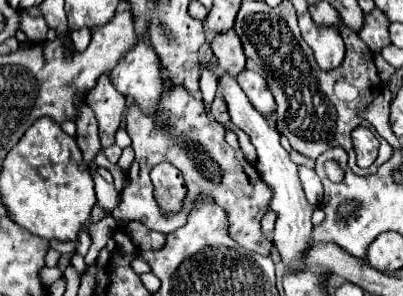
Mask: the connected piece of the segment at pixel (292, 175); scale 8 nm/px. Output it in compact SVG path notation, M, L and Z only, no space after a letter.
M223 74L219 78L219 88L221 94L229 106L229 114L231 114L231 122L241 128L243 132L249 134L251 144L257 150L257 172L261 174L261 180L265 184L269 184L269 188L273 190L273 200L271 200L271 210L277 212L279 220L275 224L275 232L273 232L273 244L281 254L281 260L287 268L287 272L303 272L307 270L305 254L311 248L311 232L313 232L313 224L311 224L311 214L313 214L313 206L309 206L303 188L299 184L299 176L297 176L297 164L291 162L287 150L281 146L279 142L279 132L275 128L271 128L267 124L267 120L253 108L253 104L249 104L247 96L241 92L237 80L229 74Z

